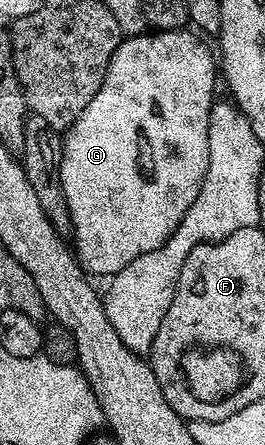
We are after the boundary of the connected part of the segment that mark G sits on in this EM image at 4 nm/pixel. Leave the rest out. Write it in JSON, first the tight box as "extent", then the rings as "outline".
{"extent":[58,28,218,276],"outline":[[[188,28],[158,30],[125,37],[106,68],[102,88],[98,88],[94,100],[90,100],[90,104],[86,104],[82,116],[78,116],[76,123],[68,127],[63,135],[58,169],[62,180],[64,203],[68,206],[72,221],[71,237],[76,238],[76,246],[74,242],[76,260],[89,275],[105,274],[105,276],[111,276],[118,273],[122,268],[126,268],[130,264],[130,260],[134,260],[138,256],[146,256],[146,252],[154,252],[154,248],[161,246],[174,232],[174,228],[178,228],[178,224],[184,219],[186,212],[190,212],[190,204],[194,204],[194,199],[198,197],[210,160],[208,129],[210,128],[210,112],[214,101],[212,93],[216,90],[216,82],[218,86],[218,62],[214,57],[213,47],[211,50],[203,40],[205,41],[199,33]]]}

